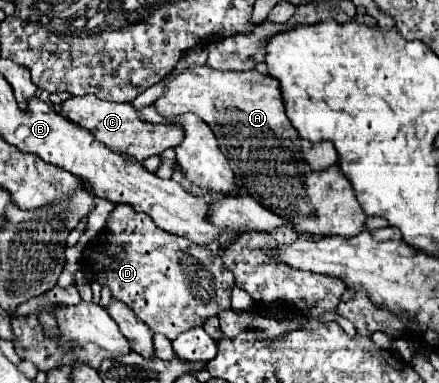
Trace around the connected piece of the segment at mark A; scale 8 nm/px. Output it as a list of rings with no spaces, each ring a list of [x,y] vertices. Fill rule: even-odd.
[[[196,64],[184,72],[168,72],[162,84],[166,92],[154,102],[158,114],[166,118],[176,118],[186,112],[200,116],[214,130],[242,188],[300,232],[336,232],[350,238],[356,232],[386,226],[386,220],[364,214],[350,180],[346,180],[336,166],[316,172],[302,162],[296,148],[298,136],[286,118],[276,78],[260,72],[230,72]]]

